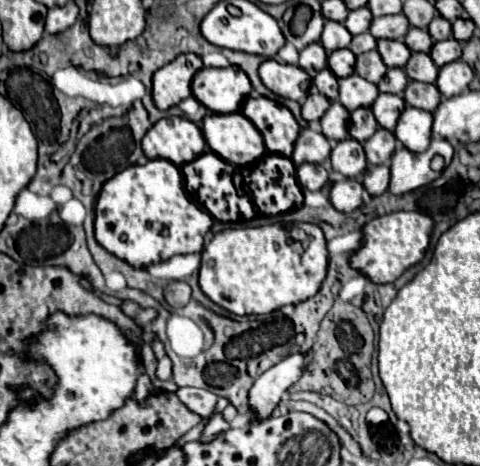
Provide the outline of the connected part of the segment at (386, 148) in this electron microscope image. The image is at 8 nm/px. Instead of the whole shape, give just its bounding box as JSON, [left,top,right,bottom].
[364,128,396,164]

